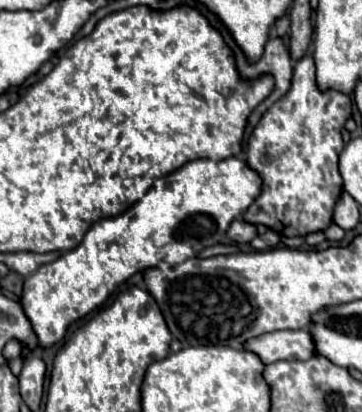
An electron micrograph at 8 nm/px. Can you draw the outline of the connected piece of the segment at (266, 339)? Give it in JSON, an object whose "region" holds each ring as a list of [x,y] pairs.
{"region":[[[306,329],[264,333],[244,341],[244,349],[258,355],[264,365],[282,359],[310,359],[316,353],[312,337]]]}

